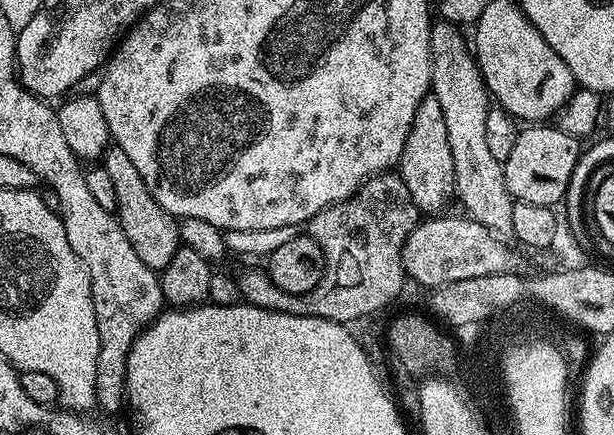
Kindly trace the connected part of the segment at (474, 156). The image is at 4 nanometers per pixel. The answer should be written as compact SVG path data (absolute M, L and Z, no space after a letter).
M436 22L433 23L430 34L430 50L432 51L432 86L431 95L438 98L442 106L442 114L446 121L446 135L450 138L450 154L454 154L456 170L456 196L464 203L464 208L469 217L478 221L497 234L511 233L510 210L513 198L508 192L506 178L504 177L504 166L502 161L494 158L494 154L488 149L486 143L486 114L490 107L488 88L476 65L475 55L470 51L470 44L464 41L464 36L455 23Z

